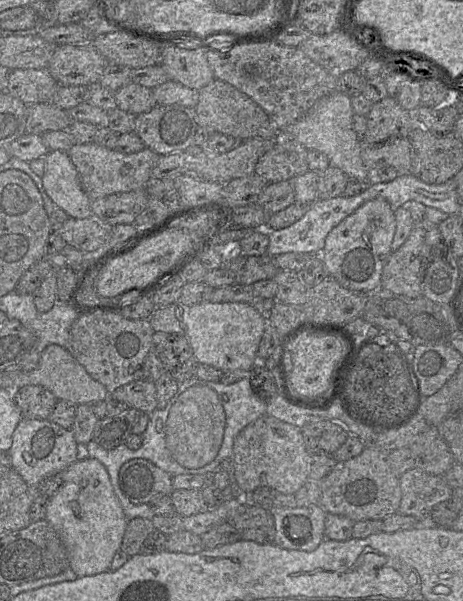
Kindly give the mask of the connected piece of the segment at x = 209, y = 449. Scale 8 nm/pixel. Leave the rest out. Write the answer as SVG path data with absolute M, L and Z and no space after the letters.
M199 378L188 379L179 383L176 394L169 400L164 409L155 409L150 413L150 419L146 430L141 434L142 445L137 450L131 450L125 444L114 449L105 449L91 440L87 443L89 458L97 459L106 468L114 493L123 509L126 518L147 518L151 520L155 515L148 504L132 504L120 489L119 471L123 464L132 459L145 459L169 473L172 477L181 474L212 475L219 469L219 464L224 459L232 459L233 444L236 436L247 425L266 415L267 402L258 398L247 378L243 378L232 384L221 382L209 382Z

